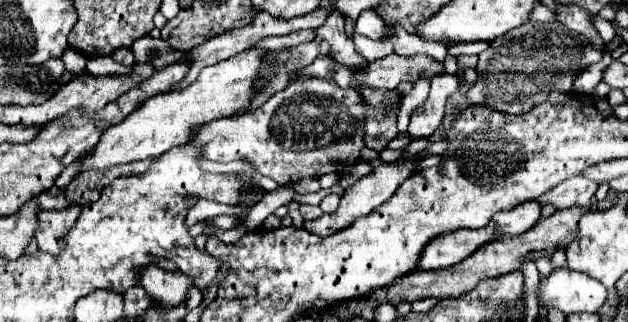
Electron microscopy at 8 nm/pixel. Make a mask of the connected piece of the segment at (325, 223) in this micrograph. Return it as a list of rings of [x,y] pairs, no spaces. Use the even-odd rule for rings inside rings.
[[[413,139],[413,141],[409,141],[409,145],[405,147],[405,153],[403,153],[395,163],[381,163],[381,165],[375,167],[371,173],[363,175],[353,187],[349,187],[349,189],[343,193],[341,203],[339,203],[339,207],[337,207],[335,213],[331,213],[331,215],[321,215],[319,219],[305,221],[303,227],[305,227],[309,233],[315,233],[315,235],[319,235],[319,237],[329,237],[329,235],[337,233],[339,229],[351,227],[355,219],[367,217],[367,215],[369,215],[371,211],[375,211],[379,205],[383,205],[385,201],[389,201],[389,199],[395,195],[395,191],[397,191],[399,185],[401,185],[407,177],[411,177],[413,173],[419,171],[419,163],[421,163],[419,153],[427,151],[429,145],[431,145],[429,139]]]

